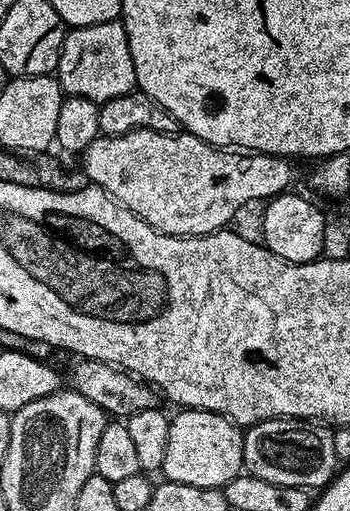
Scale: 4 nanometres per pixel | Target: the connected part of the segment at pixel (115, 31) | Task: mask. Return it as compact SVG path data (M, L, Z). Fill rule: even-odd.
M116 19L82 28L69 28L55 75L65 96L87 98L98 106L134 91L137 88L135 62L131 62L131 46L127 42L125 25Z

